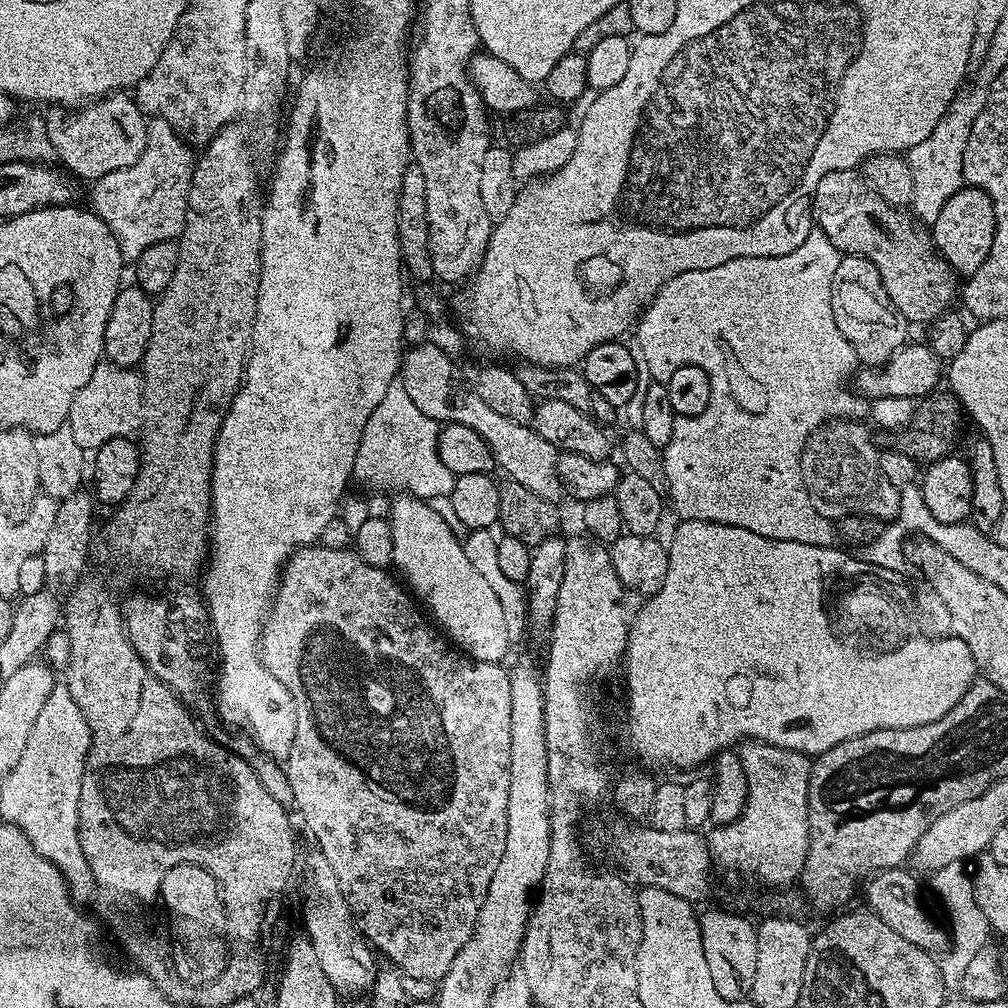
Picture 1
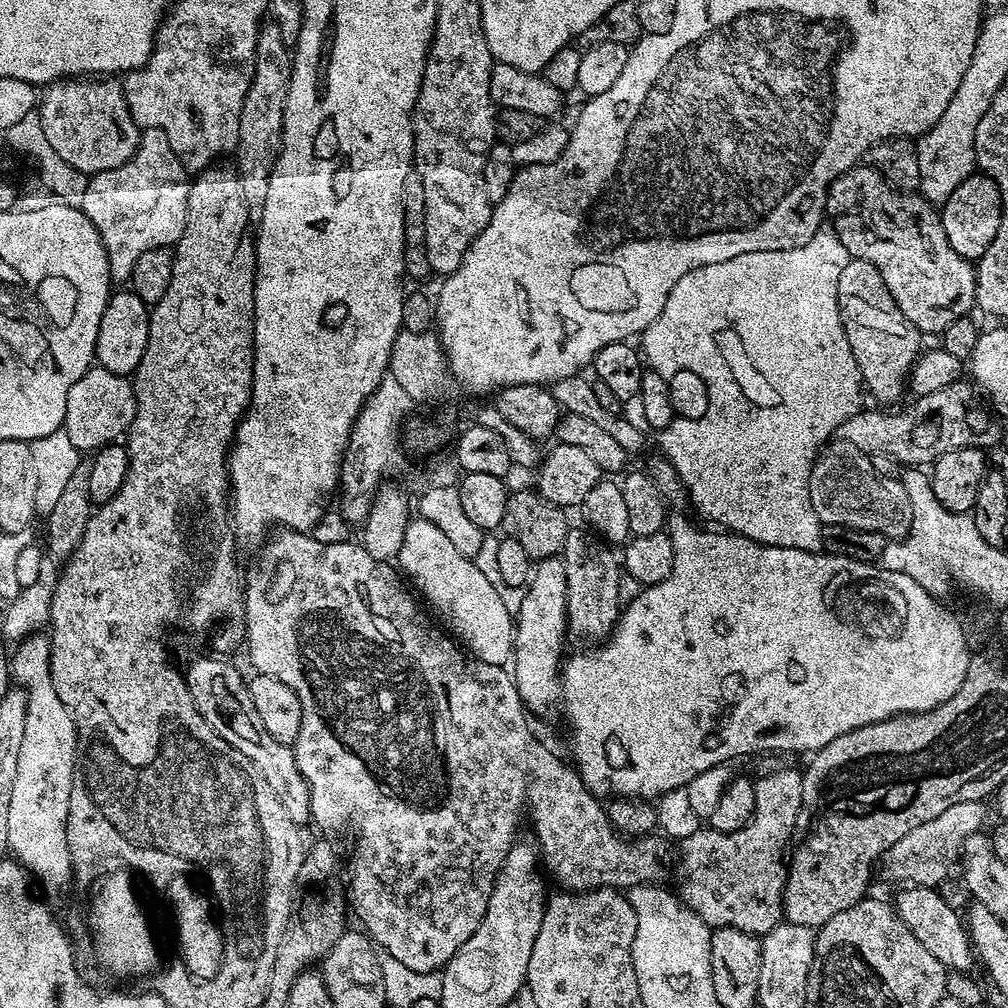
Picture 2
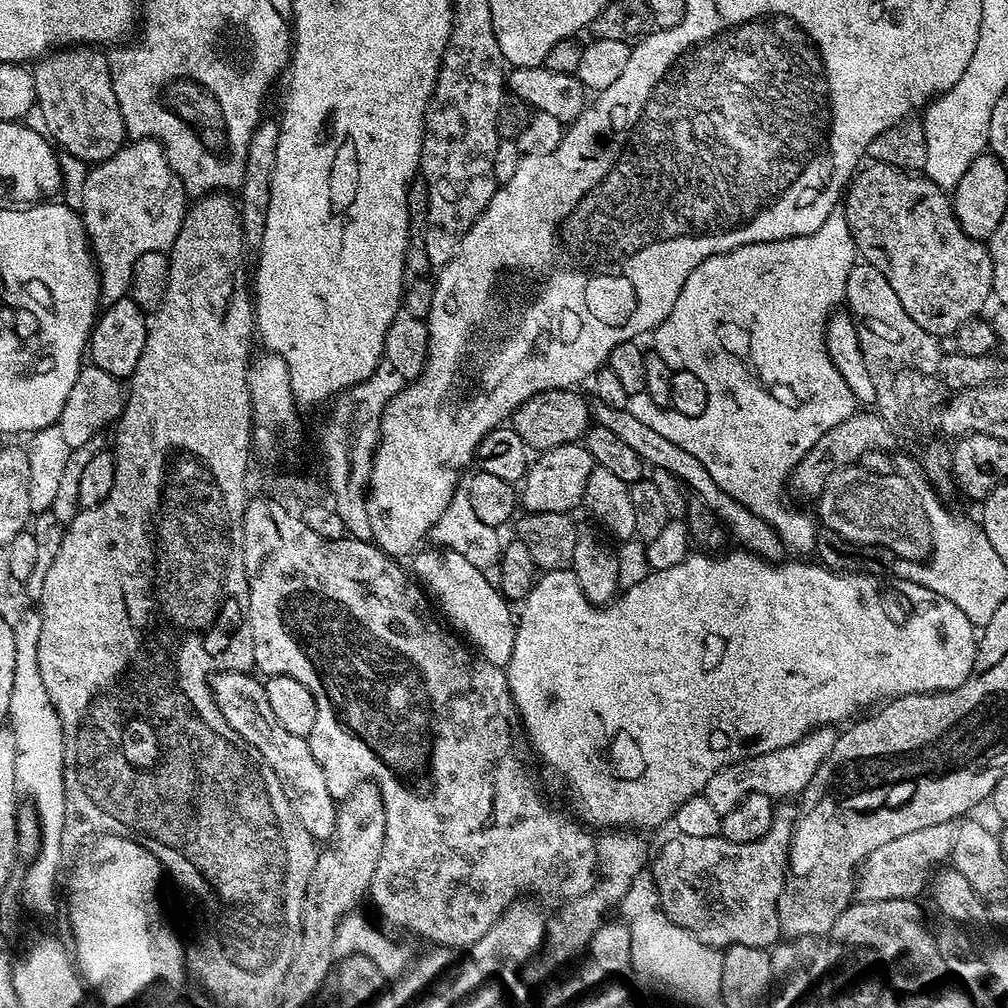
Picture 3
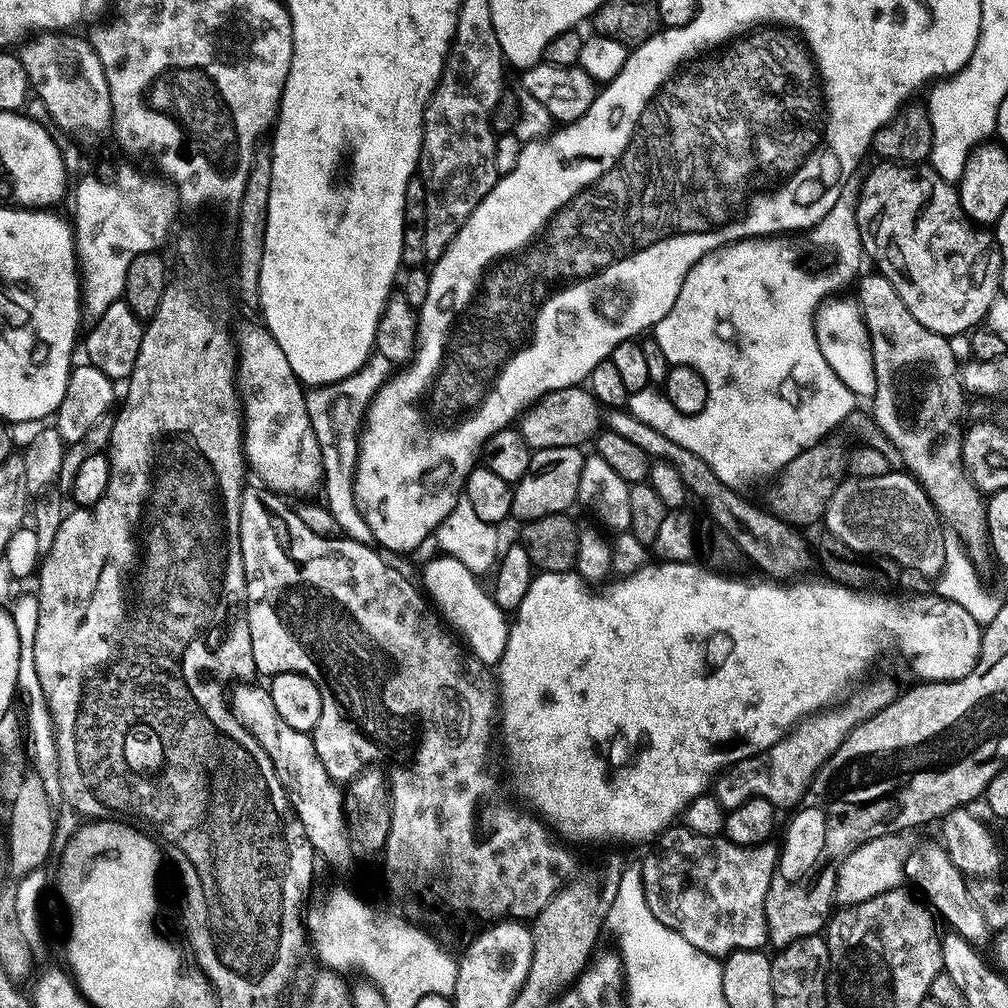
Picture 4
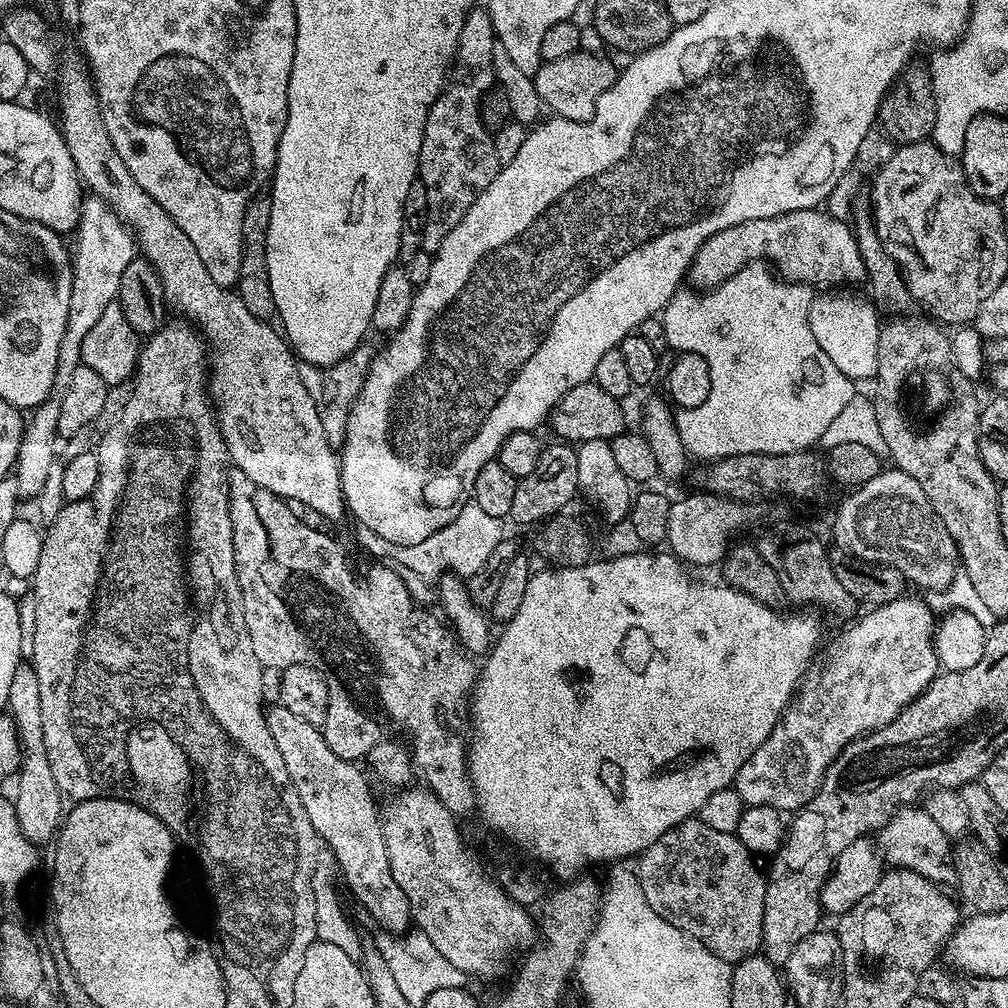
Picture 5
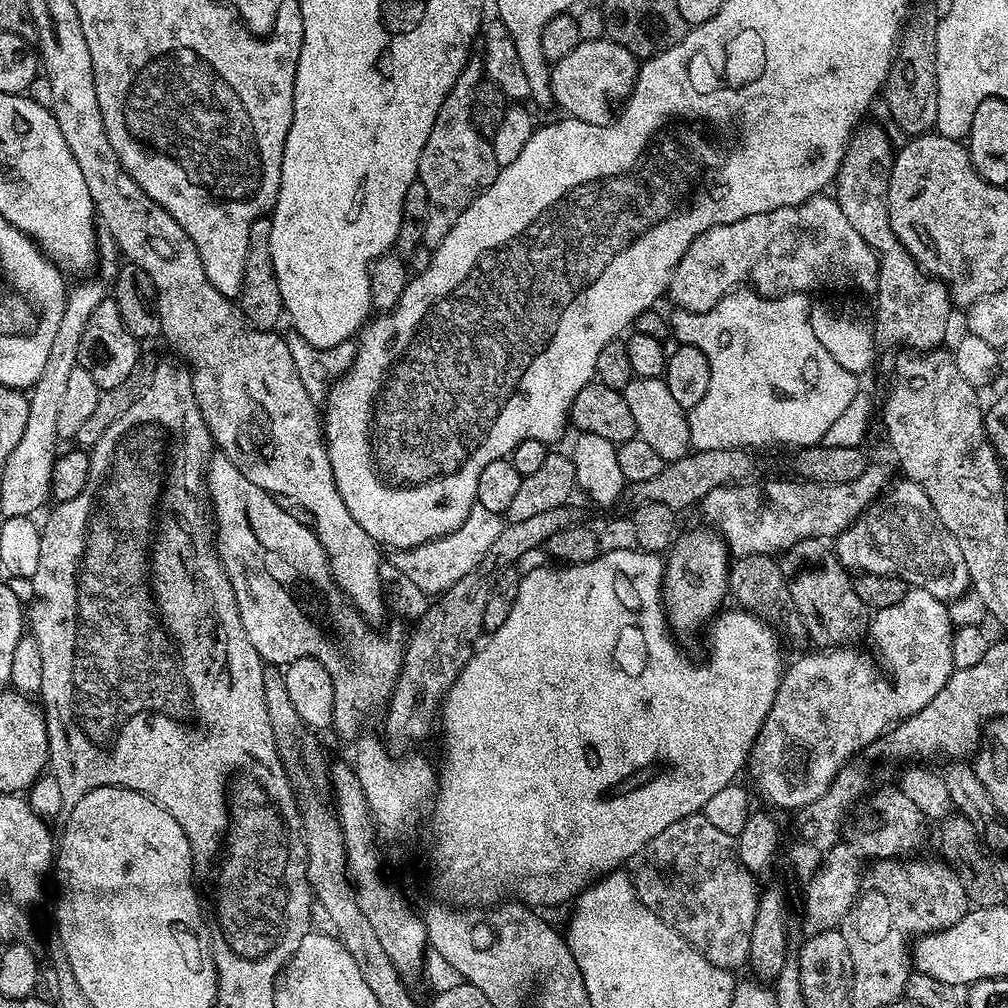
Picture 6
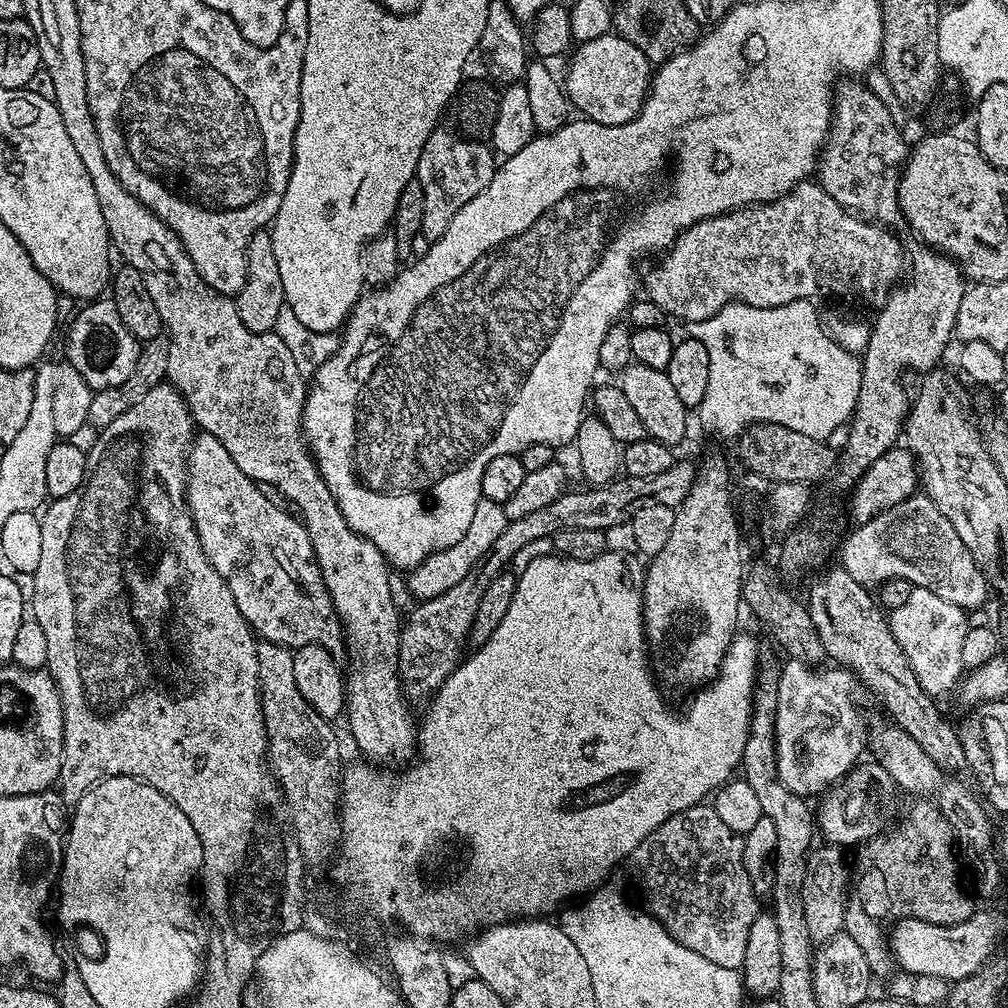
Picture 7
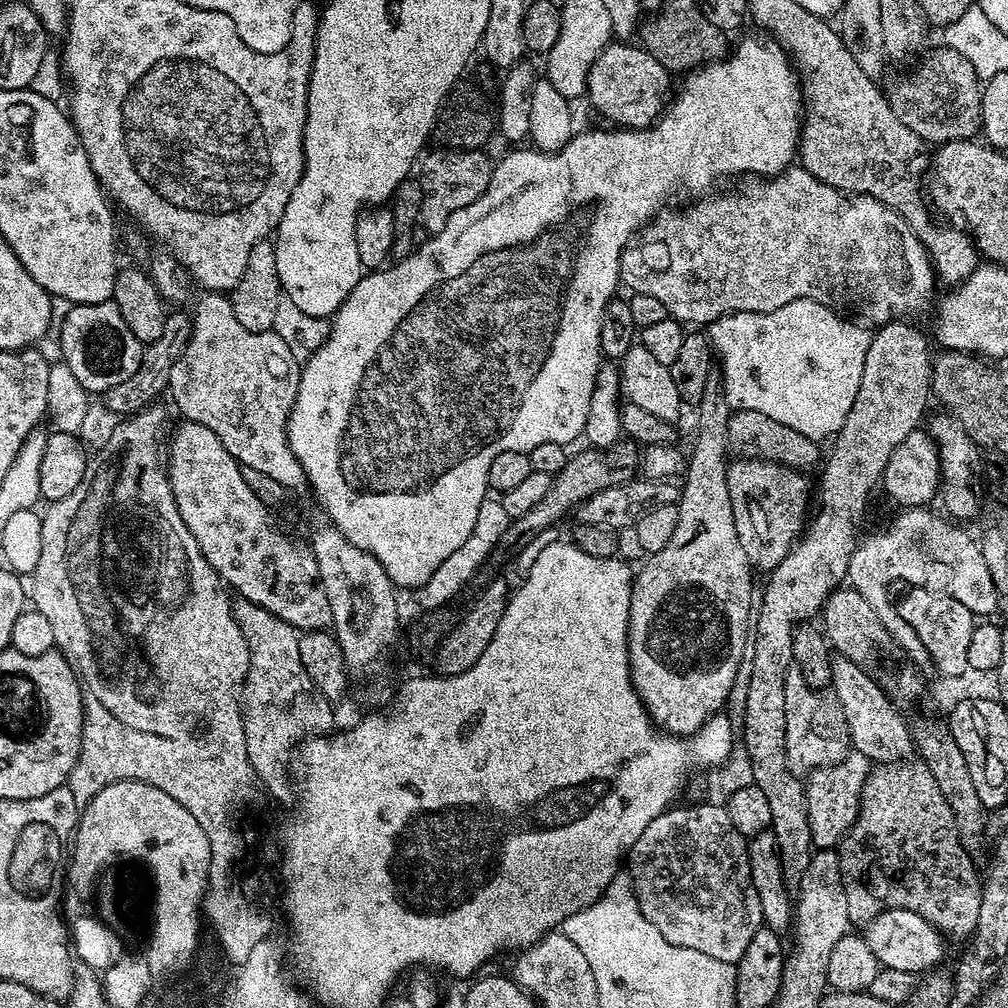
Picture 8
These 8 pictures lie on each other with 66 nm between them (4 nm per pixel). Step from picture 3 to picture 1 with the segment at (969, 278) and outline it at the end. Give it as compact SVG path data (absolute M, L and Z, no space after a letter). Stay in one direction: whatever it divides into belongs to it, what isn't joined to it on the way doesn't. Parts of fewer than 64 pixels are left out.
M843 168L837 172L826 174L822 182L818 182L816 192L812 195L812 211L815 223L825 238L845 256L864 256L878 270L882 282L886 286L886 294L890 294L890 302L913 325L937 320L942 313L953 307L952 299L957 299L957 277L948 267L944 257L936 251L936 246L927 227L921 226L907 211L892 208L877 192L873 192L859 171Z

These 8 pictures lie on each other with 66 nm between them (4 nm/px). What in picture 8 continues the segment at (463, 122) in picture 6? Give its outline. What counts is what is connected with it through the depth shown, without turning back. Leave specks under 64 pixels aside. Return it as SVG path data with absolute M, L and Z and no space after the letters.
M443 146L435 150L437 152L429 151L418 164L418 179L422 186L419 227L423 231L425 228L428 234L440 232L442 226L450 222L450 214L458 214L458 210L470 206L470 202L477 200L488 189L494 167L494 160L484 150Z

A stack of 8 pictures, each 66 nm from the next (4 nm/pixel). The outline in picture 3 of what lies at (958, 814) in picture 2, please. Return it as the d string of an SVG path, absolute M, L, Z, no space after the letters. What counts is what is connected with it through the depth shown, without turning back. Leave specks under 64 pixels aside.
M951 823L935 824L899 835L874 848L860 861L858 875L854 880L855 895L857 892L860 900L906 900L919 897L919 892L926 888L924 875L951 857L954 832L955 827Z

